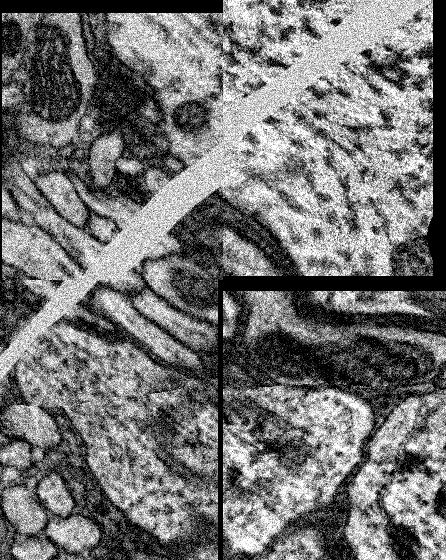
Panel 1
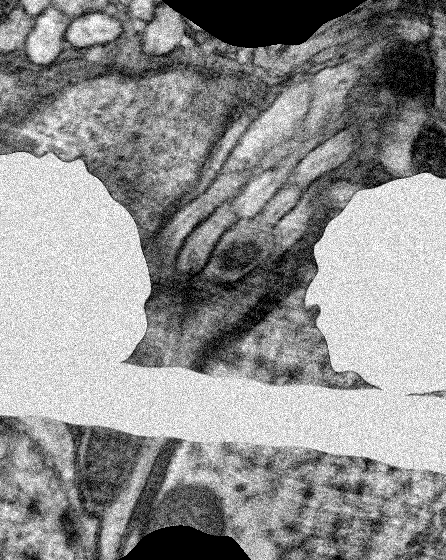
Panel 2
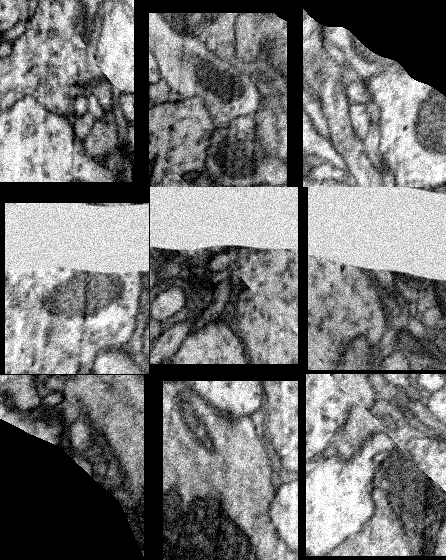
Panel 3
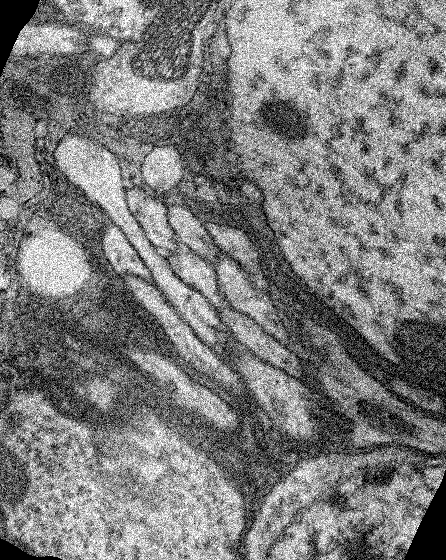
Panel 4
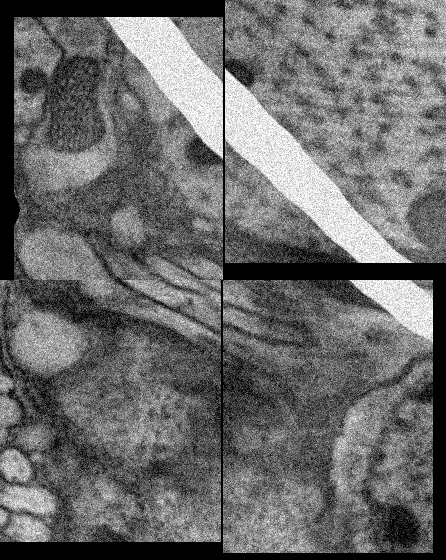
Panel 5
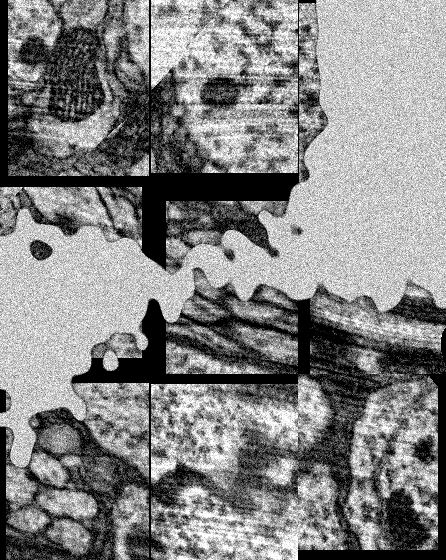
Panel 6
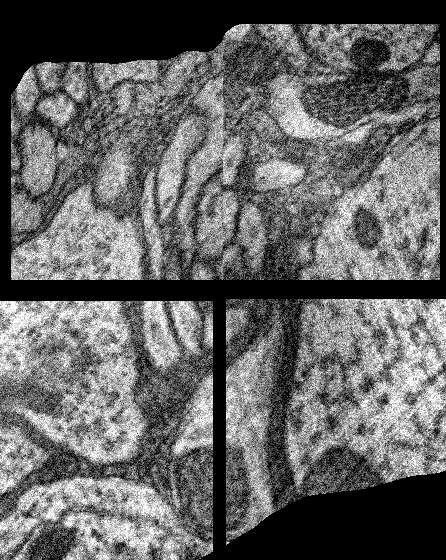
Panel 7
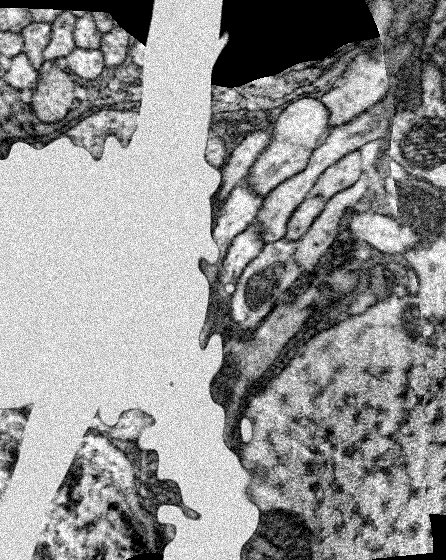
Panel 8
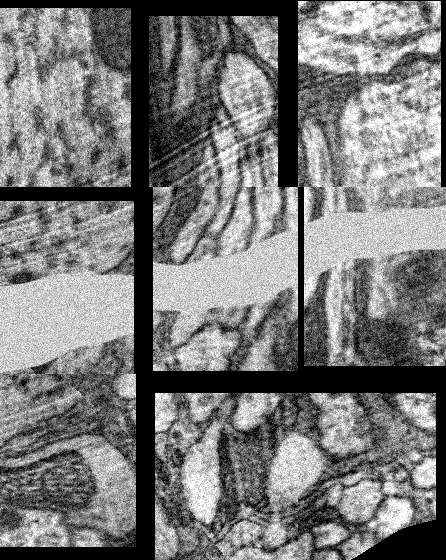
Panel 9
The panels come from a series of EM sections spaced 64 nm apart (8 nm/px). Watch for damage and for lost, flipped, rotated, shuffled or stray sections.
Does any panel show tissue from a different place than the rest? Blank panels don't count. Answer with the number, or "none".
3

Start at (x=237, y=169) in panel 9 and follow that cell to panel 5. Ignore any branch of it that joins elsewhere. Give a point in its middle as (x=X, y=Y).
(x=254, y=325)

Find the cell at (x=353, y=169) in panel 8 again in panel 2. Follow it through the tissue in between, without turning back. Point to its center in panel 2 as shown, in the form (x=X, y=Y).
(x=329, y=155)

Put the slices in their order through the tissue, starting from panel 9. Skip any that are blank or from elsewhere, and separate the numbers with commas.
9, 4, 5, 6, 7, 2, 1, 8

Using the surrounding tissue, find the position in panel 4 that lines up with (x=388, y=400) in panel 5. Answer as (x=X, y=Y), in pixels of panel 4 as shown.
(x=341, y=469)

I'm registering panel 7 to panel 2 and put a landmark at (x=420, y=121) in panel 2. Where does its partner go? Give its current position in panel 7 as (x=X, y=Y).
(x=298, y=91)

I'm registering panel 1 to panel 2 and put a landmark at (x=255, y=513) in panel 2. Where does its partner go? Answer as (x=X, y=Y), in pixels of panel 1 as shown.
(x=392, y=213)

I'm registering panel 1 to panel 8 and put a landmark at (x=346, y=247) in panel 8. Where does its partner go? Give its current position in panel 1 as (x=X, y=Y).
(x=124, y=178)

